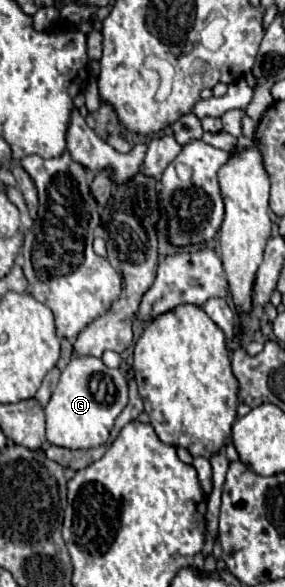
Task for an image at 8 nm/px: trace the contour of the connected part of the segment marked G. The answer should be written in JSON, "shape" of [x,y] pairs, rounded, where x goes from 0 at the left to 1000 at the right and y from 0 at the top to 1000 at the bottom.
{"shape":[[[260,608],[211,639],[161,700],[161,748],[232,765],[316,765],[379,751],[386,731],[449,687],[449,656],[421,629],[386,629],[337,608]]]}

